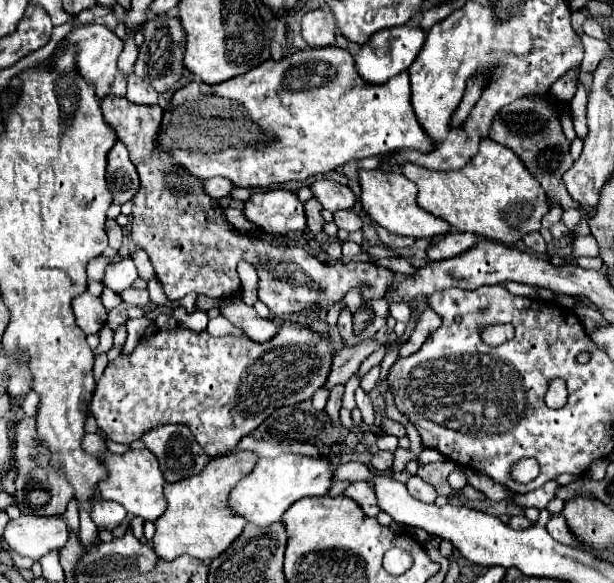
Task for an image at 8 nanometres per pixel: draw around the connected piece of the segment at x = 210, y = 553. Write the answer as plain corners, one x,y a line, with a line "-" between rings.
231,451
223,457
213,459
207,467
189,479
183,479
175,485
165,485
167,511
155,521
153,551
163,561
173,561
179,555
191,555
201,561
211,561
241,535
247,525
245,519
239,519
233,511
227,509
229,491
255,467
255,457
251,451

